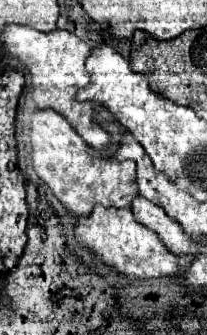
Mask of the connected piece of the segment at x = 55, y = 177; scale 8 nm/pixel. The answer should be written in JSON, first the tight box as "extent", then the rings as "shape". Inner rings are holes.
{"extent":[30,110,138,218],"shape":[[[36,110],[30,118],[32,140],[32,166],[46,182],[52,194],[76,216],[84,218],[96,204],[118,206],[120,192],[138,192],[134,160],[116,162],[90,154],[90,146],[70,128],[70,122],[54,110]]]}

